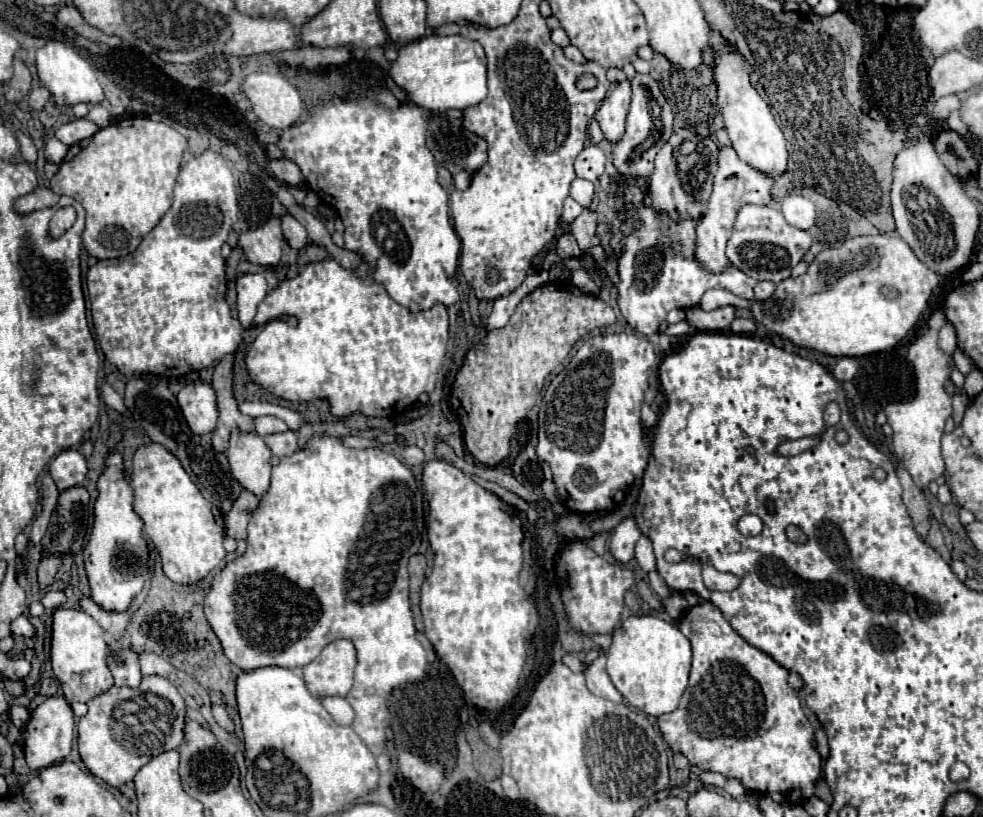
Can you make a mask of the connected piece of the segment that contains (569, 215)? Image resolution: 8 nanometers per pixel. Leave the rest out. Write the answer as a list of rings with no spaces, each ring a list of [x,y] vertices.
[[[567,197],[565,205],[563,205],[563,221],[573,223],[581,215],[581,211],[583,211],[583,207],[573,197]]]

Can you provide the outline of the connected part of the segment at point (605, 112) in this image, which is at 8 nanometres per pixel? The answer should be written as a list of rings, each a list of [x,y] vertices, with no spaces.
[[[625,79],[623,83],[615,85],[615,89],[605,97],[603,105],[595,113],[595,119],[599,121],[605,139],[609,139],[611,143],[617,143],[623,137],[629,103],[631,103],[631,83]]]

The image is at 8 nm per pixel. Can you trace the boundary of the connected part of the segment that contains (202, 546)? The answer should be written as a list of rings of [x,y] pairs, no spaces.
[[[145,443],[145,445],[141,445],[133,455],[131,487],[133,487],[133,493],[135,493],[135,503],[133,503],[135,513],[145,523],[145,535],[159,549],[163,571],[171,581],[183,583],[183,585],[193,585],[199,579],[203,579],[207,573],[211,573],[215,567],[221,565],[221,561],[225,559],[223,513],[201,495],[197,485],[185,473],[181,461],[169,449],[165,449],[161,443]]]

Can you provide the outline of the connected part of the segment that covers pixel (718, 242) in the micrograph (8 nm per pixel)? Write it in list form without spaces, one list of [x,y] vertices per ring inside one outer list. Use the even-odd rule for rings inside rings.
[[[731,147],[719,149],[719,169],[713,183],[713,193],[709,199],[707,215],[697,225],[697,239],[695,239],[695,259],[701,263],[701,267],[709,273],[723,273],[729,269],[729,261],[725,257],[725,245],[731,235],[731,227],[735,221],[735,211],[743,203],[755,203],[755,205],[767,205],[771,203],[771,191],[773,179],[767,179],[765,175],[759,175],[753,167],[747,167]]]

